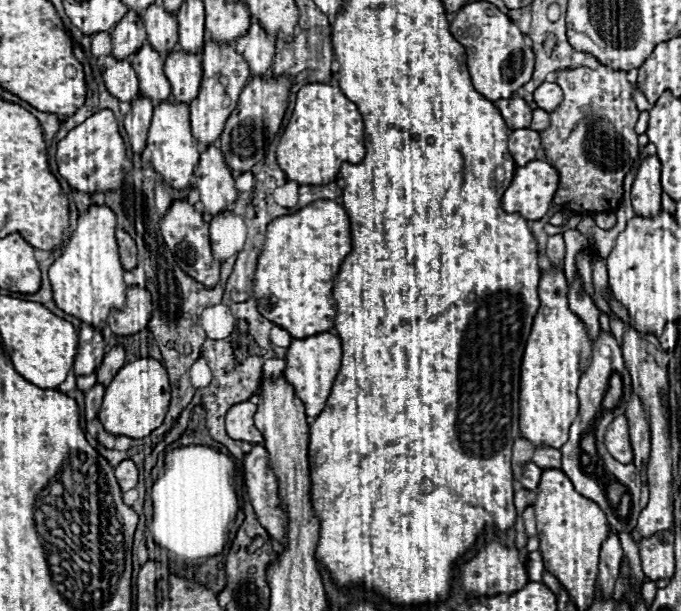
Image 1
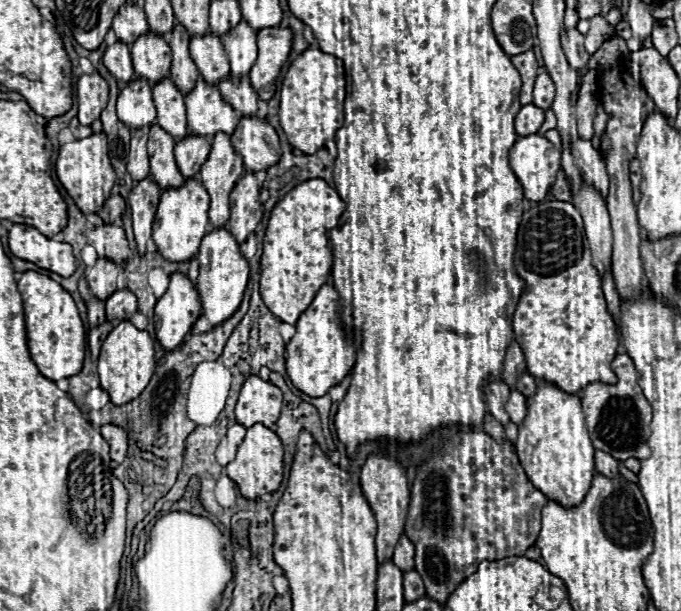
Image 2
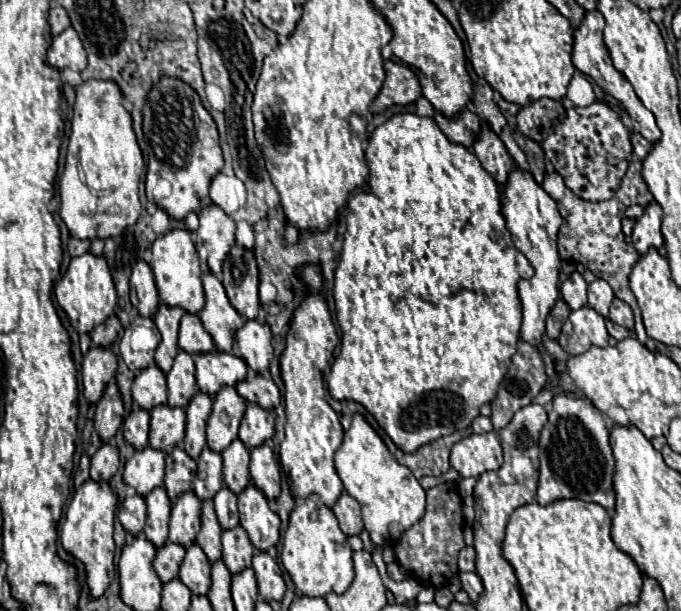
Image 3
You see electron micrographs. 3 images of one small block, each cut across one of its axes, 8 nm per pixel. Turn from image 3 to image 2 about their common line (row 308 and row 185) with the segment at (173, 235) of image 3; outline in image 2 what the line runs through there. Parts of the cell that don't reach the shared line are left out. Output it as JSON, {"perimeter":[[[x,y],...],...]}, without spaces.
{"perimeter":[[[196,178],[186,180],[184,186],[180,186],[178,190],[166,190],[162,194],[158,212],[156,212],[156,220],[154,220],[154,228],[152,228],[154,232],[152,238],[164,260],[186,262],[198,254],[200,240],[206,236],[208,206],[210,206],[210,196],[206,194],[206,190]]]}

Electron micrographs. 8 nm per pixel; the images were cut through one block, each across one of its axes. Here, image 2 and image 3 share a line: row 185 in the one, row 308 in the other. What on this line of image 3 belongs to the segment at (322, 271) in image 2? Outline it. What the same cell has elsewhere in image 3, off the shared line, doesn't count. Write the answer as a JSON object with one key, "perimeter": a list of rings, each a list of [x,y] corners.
{"perimeter":[[[302,266],[300,276],[312,288],[312,294],[294,312],[286,350],[280,358],[282,380],[286,386],[286,438],[280,446],[280,464],[290,480],[290,488],[296,500],[318,494],[322,504],[332,508],[344,490],[342,480],[334,470],[334,454],[342,444],[344,430],[338,414],[326,402],[322,372],[332,360],[332,350],[338,344],[338,334],[328,312],[320,272],[312,266]]]}

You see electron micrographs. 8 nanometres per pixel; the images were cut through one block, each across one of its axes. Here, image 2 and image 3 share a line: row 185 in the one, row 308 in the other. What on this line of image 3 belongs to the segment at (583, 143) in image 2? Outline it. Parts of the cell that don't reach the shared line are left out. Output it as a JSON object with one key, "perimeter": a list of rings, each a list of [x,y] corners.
{"perimeter":[[[594,280],[590,286],[588,286],[588,306],[592,310],[596,310],[600,316],[608,316],[608,308],[614,300],[614,292],[612,288],[608,286],[608,282],[604,280]]]}

